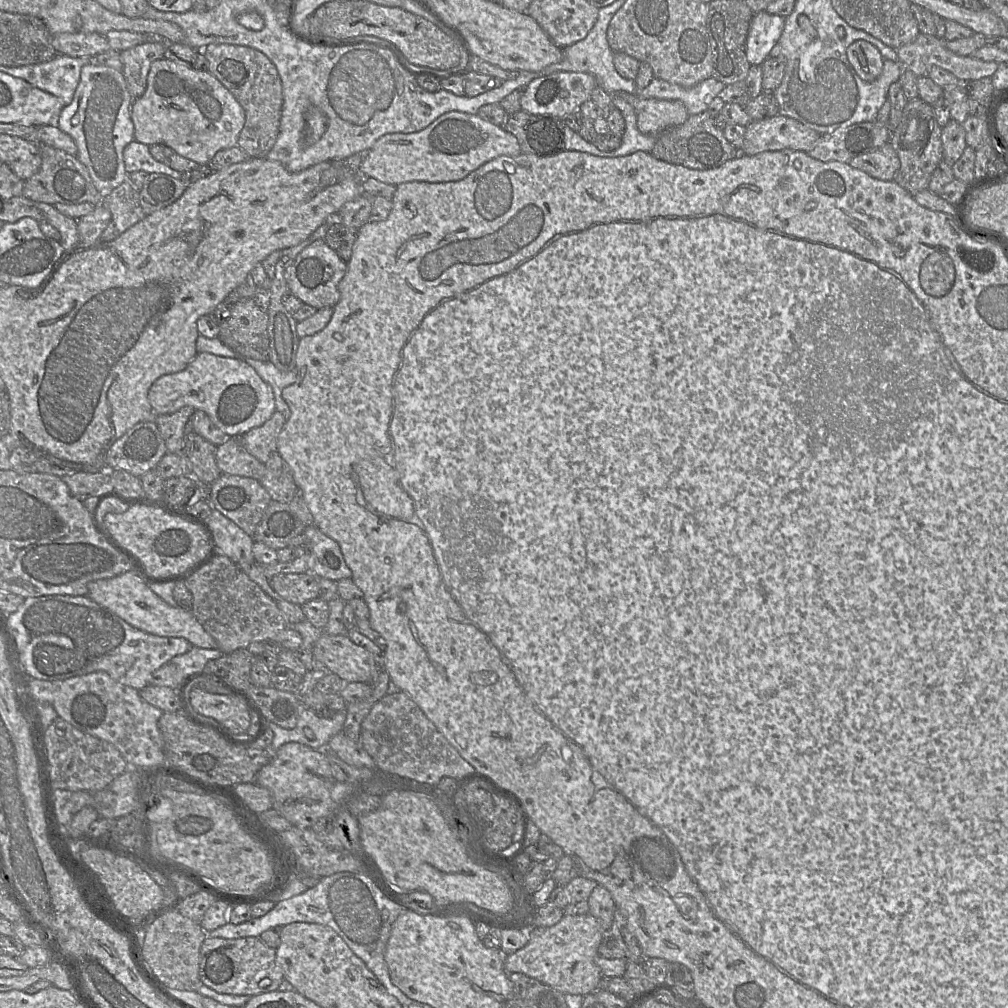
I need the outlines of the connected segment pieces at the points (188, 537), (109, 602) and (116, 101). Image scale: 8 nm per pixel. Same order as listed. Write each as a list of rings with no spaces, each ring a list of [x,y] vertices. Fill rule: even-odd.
[[[135,505],[126,510],[112,509],[104,516],[102,525],[111,540],[152,576],[183,572],[209,550],[207,536],[198,525],[170,516],[159,508]]]
[[[133,570],[91,582],[87,597],[136,629],[162,637],[184,638],[194,647],[217,649],[215,639],[203,628],[191,610],[166,603]]]
[[[92,61],[82,67],[80,81],[71,103],[65,105],[58,118],[49,124],[57,126],[75,141],[78,149],[76,156],[86,166],[93,184],[102,196],[107,195],[123,183],[129,175],[125,170],[123,150],[134,140],[134,125],[130,117],[130,107],[133,100],[121,71],[95,64]]]

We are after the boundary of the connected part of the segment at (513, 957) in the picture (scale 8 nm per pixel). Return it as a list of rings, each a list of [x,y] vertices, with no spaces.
[[[590,913],[565,914],[555,925],[533,927],[529,931],[529,942],[513,954],[505,956],[504,969],[509,973],[523,973],[564,994],[585,996],[596,991],[603,977],[596,964],[598,947],[605,931]]]

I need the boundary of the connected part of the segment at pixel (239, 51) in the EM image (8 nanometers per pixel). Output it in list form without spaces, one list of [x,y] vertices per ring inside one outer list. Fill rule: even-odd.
[[[211,44],[202,49],[202,52],[207,60],[207,71],[233,94],[245,111],[245,124],[239,134],[237,146],[249,158],[266,158],[279,134],[283,106],[282,83],[276,67],[263,53],[247,46]]]

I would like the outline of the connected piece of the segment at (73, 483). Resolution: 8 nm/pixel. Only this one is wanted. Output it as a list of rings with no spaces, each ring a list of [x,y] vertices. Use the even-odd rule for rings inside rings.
[[[105,468],[98,472],[77,472],[61,477],[72,496],[83,502],[89,497],[114,490],[111,470]]]

